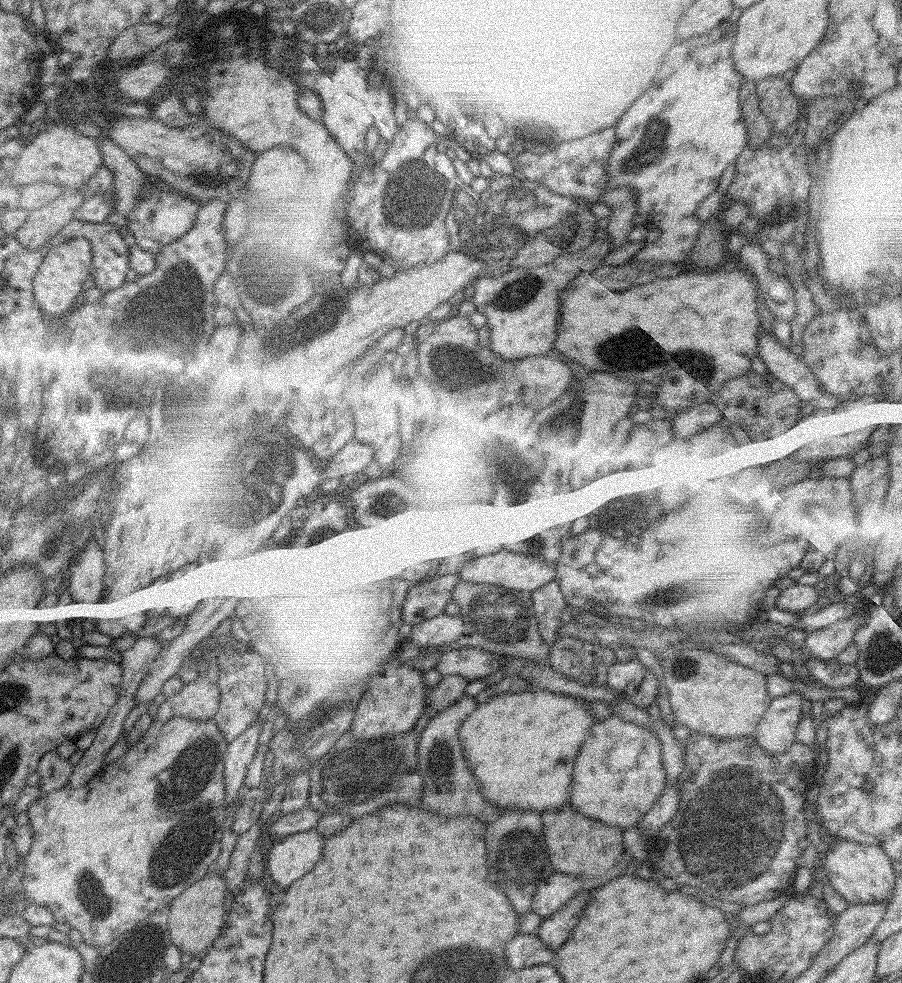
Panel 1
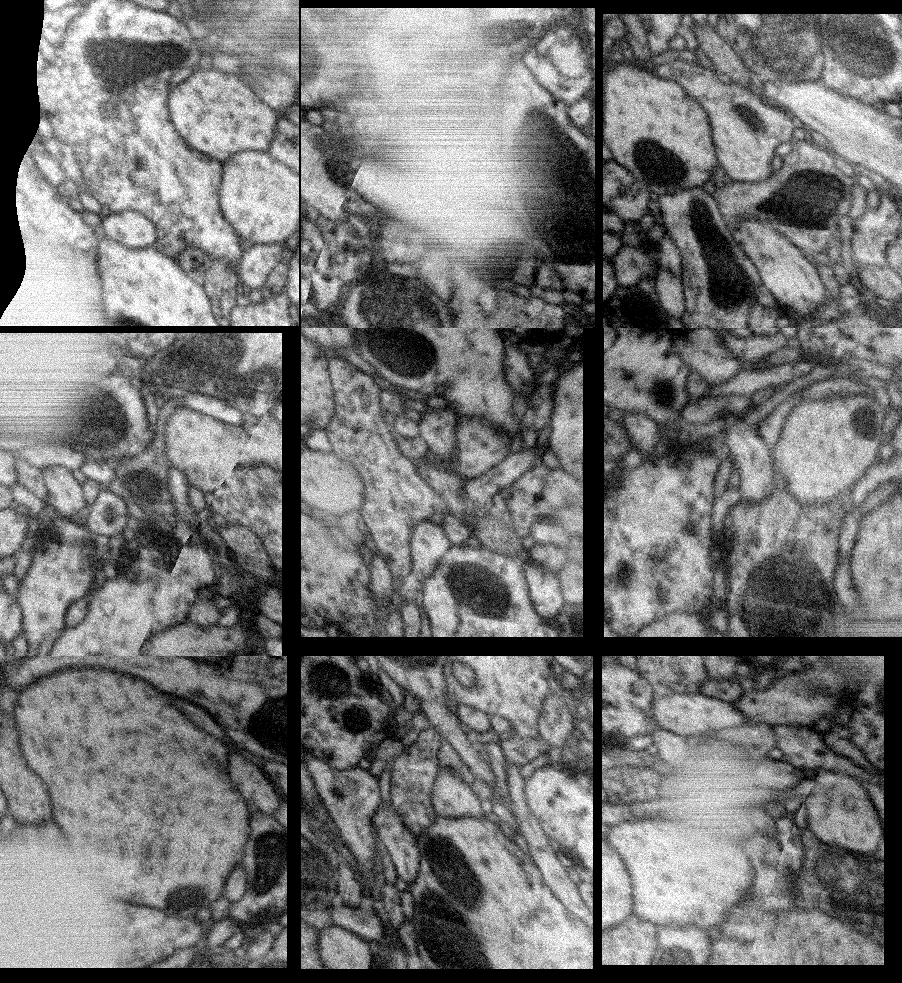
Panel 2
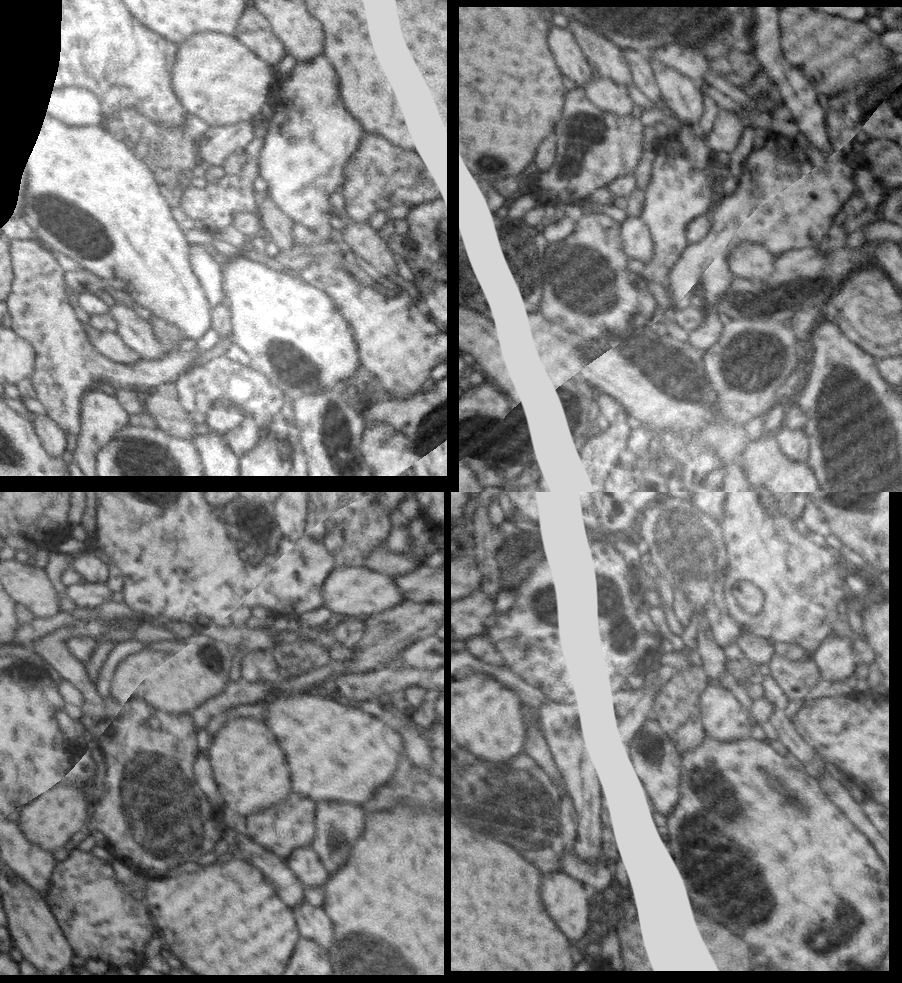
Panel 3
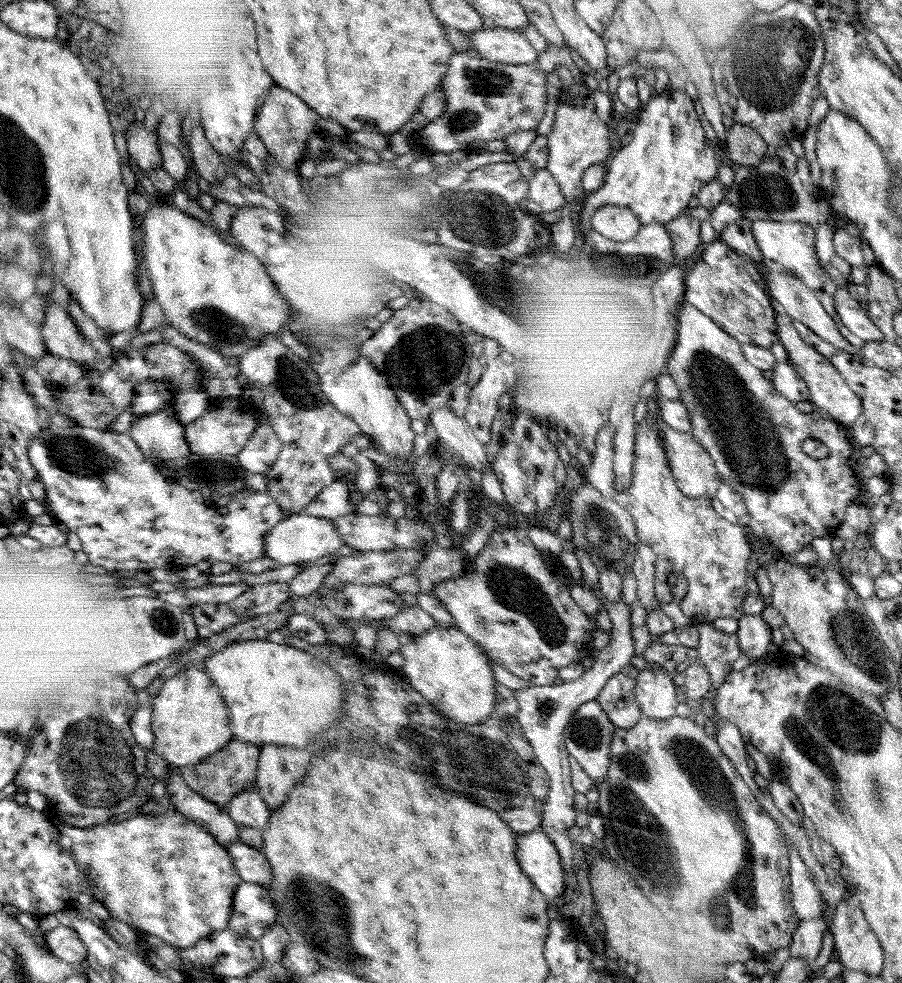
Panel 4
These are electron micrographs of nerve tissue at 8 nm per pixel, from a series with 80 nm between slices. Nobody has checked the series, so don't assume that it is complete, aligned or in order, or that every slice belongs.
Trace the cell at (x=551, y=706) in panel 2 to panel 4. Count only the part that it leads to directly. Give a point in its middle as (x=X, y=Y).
(x=754, y=635)

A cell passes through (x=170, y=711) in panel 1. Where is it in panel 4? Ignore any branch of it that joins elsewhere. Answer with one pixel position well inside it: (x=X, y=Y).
(x=657, y=695)

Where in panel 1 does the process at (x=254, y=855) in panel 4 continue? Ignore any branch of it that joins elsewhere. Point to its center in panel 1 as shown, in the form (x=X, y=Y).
(x=525, y=949)

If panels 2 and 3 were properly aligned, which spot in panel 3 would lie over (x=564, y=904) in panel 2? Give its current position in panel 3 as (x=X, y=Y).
(x=851, y=825)

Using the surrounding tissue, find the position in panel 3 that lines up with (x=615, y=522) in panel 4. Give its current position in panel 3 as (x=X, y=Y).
(x=695, y=534)

